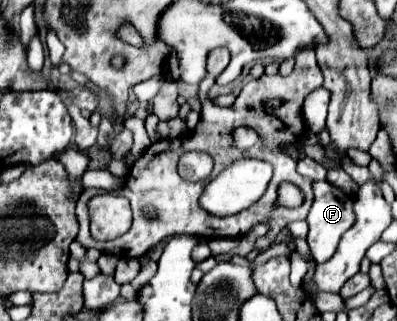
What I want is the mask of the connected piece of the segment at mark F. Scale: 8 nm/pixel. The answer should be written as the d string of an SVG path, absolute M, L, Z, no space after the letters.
M316 181L314 183L314 203L312 203L312 209L310 209L306 221L310 225L310 231L308 231L310 251L312 251L314 259L316 259L316 263L324 263L324 261L328 261L334 255L334 251L336 251L336 247L340 243L340 237L356 221L356 215L354 215L354 199L348 197L340 189L334 189L326 181Z

